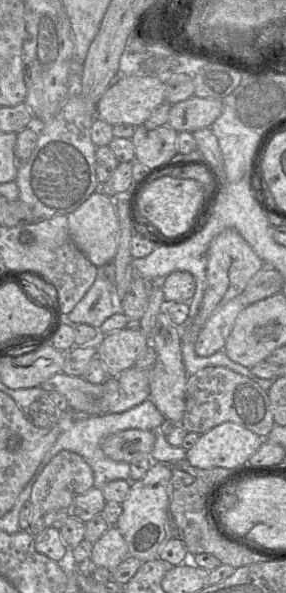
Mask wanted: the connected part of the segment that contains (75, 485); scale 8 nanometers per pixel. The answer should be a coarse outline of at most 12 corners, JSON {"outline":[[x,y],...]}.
{"outline":[[63,450],[33,485],[34,536],[52,526],[76,497],[94,487],[94,473]]}

